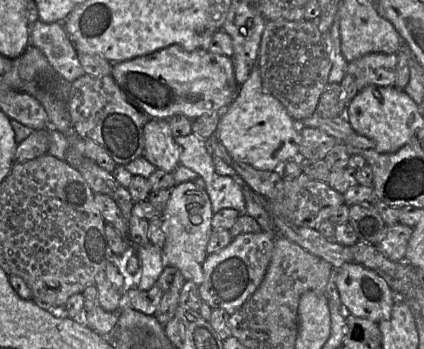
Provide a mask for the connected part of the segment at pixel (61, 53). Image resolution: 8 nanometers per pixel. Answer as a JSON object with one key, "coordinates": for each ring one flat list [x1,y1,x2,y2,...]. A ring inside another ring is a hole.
{"coordinates":[[39,19,30,24,29,33,30,45,43,53,52,69,65,83,71,83,86,74,63,24,46,23]]}

